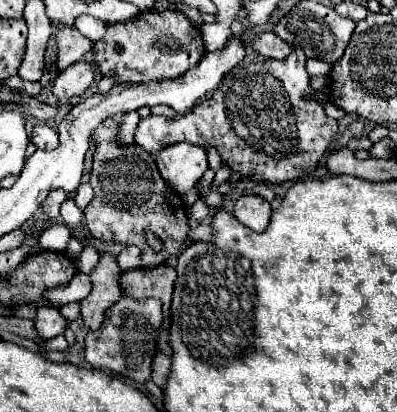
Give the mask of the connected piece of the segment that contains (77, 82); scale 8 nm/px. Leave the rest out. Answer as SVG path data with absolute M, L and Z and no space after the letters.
M75 62L53 80L53 94L59 100L81 96L91 86L93 80L95 80L95 70L91 62Z

